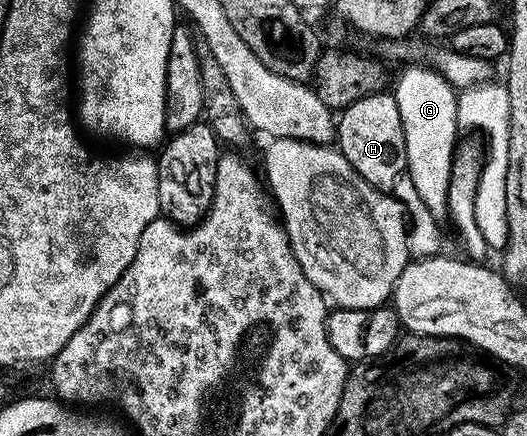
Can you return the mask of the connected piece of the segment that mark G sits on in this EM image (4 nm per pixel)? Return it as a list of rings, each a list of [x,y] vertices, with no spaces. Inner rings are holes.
[[[411,63],[406,66],[407,69],[399,77],[399,82],[396,83],[395,89],[393,85],[393,96],[397,103],[397,111],[401,111],[401,127],[405,131],[405,155],[407,156],[407,172],[406,176],[413,179],[413,187],[417,187],[417,195],[421,195],[421,203],[425,203],[425,207],[429,207],[431,214],[436,219],[443,219],[447,217],[447,196],[449,195],[449,179],[451,178],[451,160],[455,157],[457,148],[457,140],[455,136],[461,133],[461,126],[459,123],[459,102],[460,98],[457,96],[457,89],[447,82],[442,74],[435,71],[435,69],[428,67],[423,63]]]

